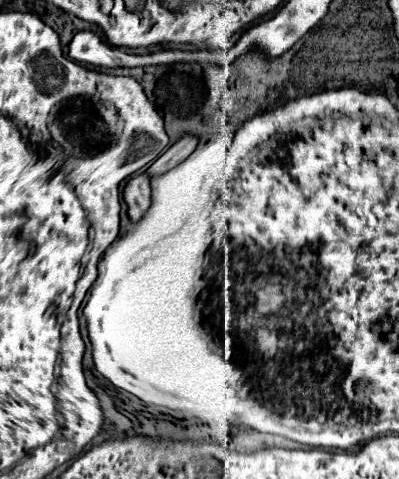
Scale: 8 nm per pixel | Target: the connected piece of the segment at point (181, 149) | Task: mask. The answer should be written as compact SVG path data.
M194 135L182 137L182 139L180 139L178 143L174 143L164 155L160 155L160 159L156 159L156 161L148 167L146 175L152 179L152 177L156 177L156 175L168 173L170 169L178 167L184 159L188 159L190 153L196 149L196 145L198 145L198 139L196 139Z

